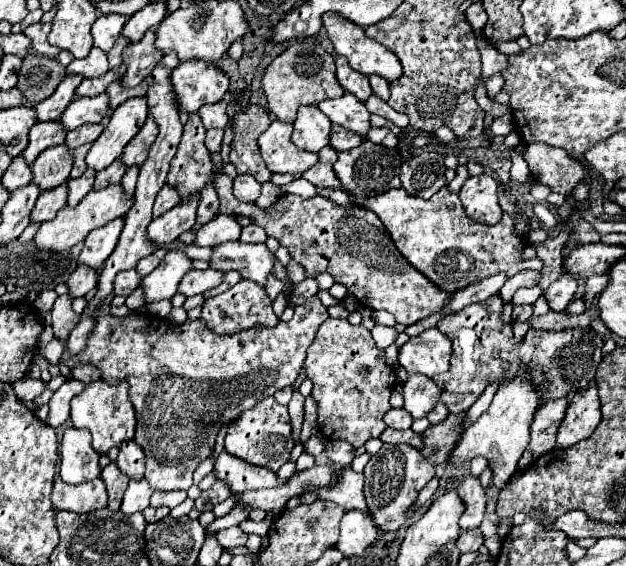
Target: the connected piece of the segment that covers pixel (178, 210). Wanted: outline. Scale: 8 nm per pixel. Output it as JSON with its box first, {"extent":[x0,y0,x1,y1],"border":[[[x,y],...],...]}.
{"extent":[147,196,199,246],"border":[[[195,196],[191,204],[177,204],[163,216],[155,218],[147,226],[147,238],[155,246],[161,246],[161,244],[165,246],[173,242],[177,236],[181,236],[183,232],[191,230],[195,224],[195,216],[197,216],[197,204],[199,204],[199,196]]]}

